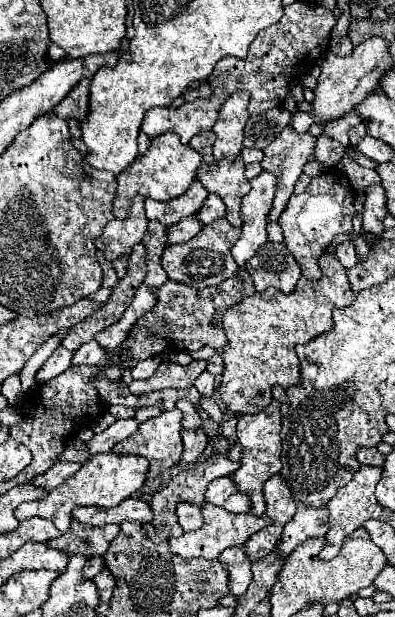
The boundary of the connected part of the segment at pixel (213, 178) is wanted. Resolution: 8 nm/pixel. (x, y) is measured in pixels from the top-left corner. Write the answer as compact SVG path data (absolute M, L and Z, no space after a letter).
M212 131L203 132L194 136L189 145L199 150L203 154L203 162L197 168L197 180L209 190L215 192L227 206L225 218L229 220L231 226L239 228L241 226L241 216L239 216L239 206L241 198L251 190L247 178L245 178L245 164L241 158L234 161L222 159L213 162L211 158L211 141L215 141L215 134Z

